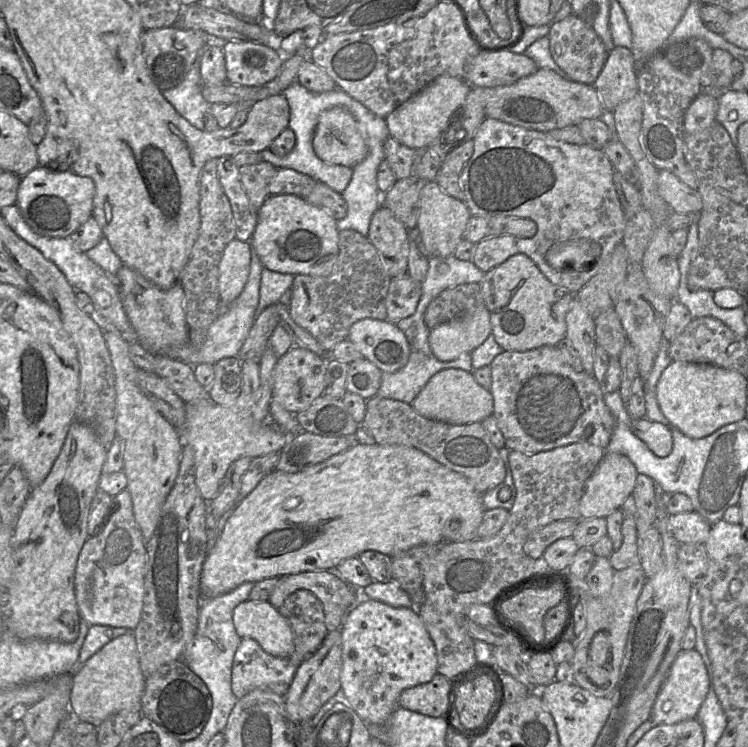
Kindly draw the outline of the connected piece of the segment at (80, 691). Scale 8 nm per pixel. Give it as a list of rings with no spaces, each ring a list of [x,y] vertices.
[[[133,633],[123,634],[91,656],[74,671],[70,694],[70,712],[77,719],[98,727],[108,717],[122,711],[141,710],[146,686]]]

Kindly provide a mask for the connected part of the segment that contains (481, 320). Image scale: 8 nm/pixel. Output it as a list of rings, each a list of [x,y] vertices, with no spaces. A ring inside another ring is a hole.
[[[483,303],[430,329],[429,344],[438,360],[449,362],[463,353],[471,353],[483,344],[491,333],[490,312]]]

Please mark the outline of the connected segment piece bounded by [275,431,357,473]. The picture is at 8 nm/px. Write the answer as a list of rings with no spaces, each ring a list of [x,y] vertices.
[[[299,431],[290,435],[290,439],[281,449],[275,470],[287,473],[302,471],[347,450],[357,443],[354,437],[329,437]]]

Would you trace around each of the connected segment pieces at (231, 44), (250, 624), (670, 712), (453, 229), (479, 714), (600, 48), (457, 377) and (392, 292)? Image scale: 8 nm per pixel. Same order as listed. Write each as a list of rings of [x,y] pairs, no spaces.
[[[230,40],[222,49],[227,82],[237,86],[266,85],[278,75],[284,60],[269,43]]]
[[[246,600],[233,610],[232,621],[237,634],[252,638],[267,653],[288,657],[295,650],[293,631],[287,619],[267,600]]]
[[[682,649],[673,661],[653,704],[650,719],[655,725],[672,725],[696,719],[709,691],[710,679],[700,654],[695,649]]]
[[[429,181],[422,188],[419,198],[419,216],[416,229],[419,233],[419,246],[428,257],[449,257],[464,239],[471,213],[464,201],[445,193],[437,181]]]
[[[487,672],[463,680],[455,702],[460,723],[466,728],[473,728],[484,722],[490,716],[495,692],[495,682]]]
[[[571,13],[550,24],[548,37],[551,56],[568,77],[576,82],[593,85],[608,56],[608,51],[593,27],[578,15]]]
[[[449,368],[436,373],[420,391],[412,408],[428,419],[451,424],[470,424],[483,422],[493,416],[493,396],[490,390],[481,386],[470,371]]]
[[[408,274],[392,278],[386,298],[387,320],[397,324],[414,314],[422,295],[422,283]]]

